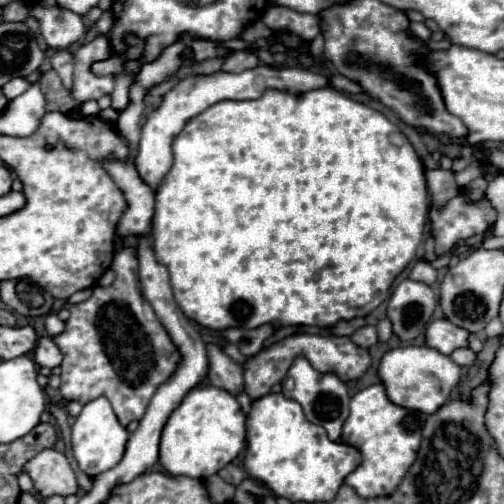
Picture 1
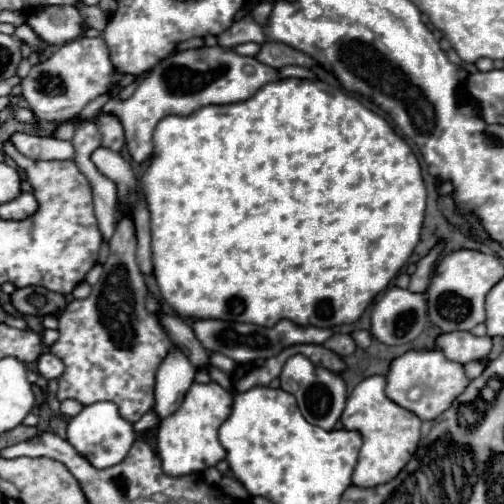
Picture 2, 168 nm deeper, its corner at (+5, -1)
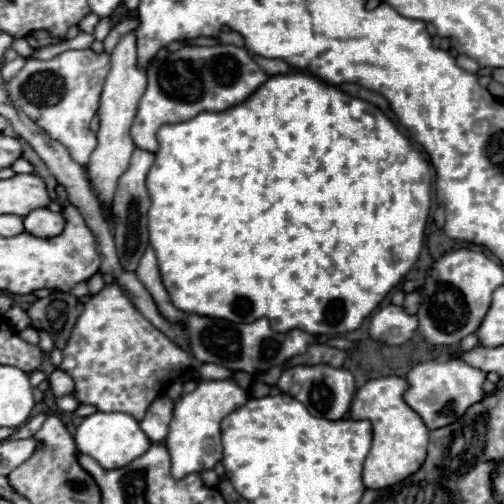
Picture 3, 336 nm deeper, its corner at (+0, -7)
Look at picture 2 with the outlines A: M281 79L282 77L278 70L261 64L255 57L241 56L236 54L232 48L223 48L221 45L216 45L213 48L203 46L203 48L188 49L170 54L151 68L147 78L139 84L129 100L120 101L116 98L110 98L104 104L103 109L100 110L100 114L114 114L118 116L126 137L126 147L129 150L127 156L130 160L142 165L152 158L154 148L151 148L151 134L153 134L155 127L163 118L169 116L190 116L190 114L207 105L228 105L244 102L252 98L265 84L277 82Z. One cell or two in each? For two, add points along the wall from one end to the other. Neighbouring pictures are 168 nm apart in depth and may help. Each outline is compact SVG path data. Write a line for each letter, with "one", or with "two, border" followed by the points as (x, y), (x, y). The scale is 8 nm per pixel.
A: one

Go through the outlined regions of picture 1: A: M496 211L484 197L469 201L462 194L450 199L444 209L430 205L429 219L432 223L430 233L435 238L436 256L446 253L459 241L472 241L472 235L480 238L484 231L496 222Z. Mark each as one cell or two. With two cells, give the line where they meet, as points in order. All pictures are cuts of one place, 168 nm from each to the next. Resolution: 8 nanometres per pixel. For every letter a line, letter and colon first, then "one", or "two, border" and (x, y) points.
A: one

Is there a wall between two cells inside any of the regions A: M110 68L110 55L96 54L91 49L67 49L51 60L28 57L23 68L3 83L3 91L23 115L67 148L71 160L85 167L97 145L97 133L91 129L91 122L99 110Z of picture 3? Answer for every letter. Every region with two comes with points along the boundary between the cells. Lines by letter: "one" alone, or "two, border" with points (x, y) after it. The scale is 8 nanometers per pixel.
A: one

